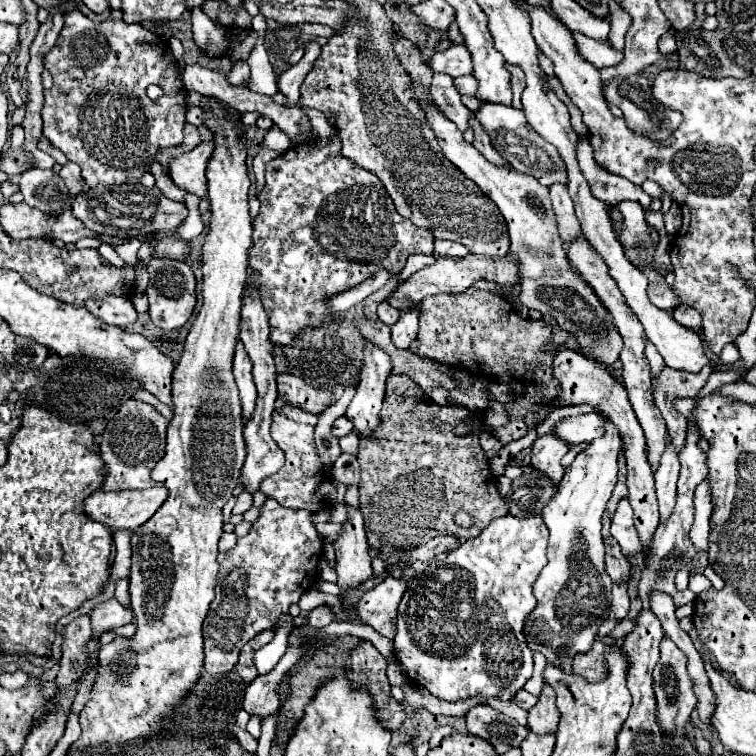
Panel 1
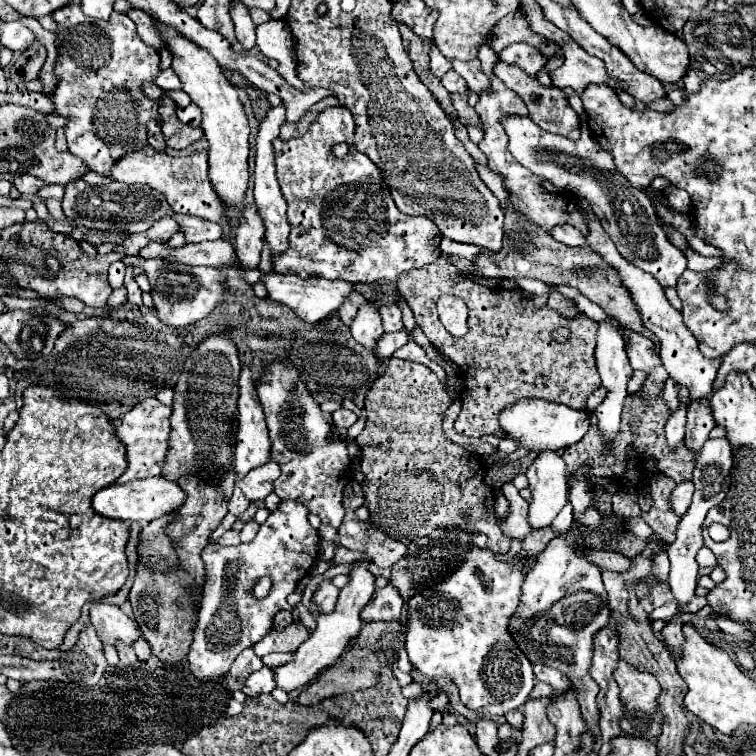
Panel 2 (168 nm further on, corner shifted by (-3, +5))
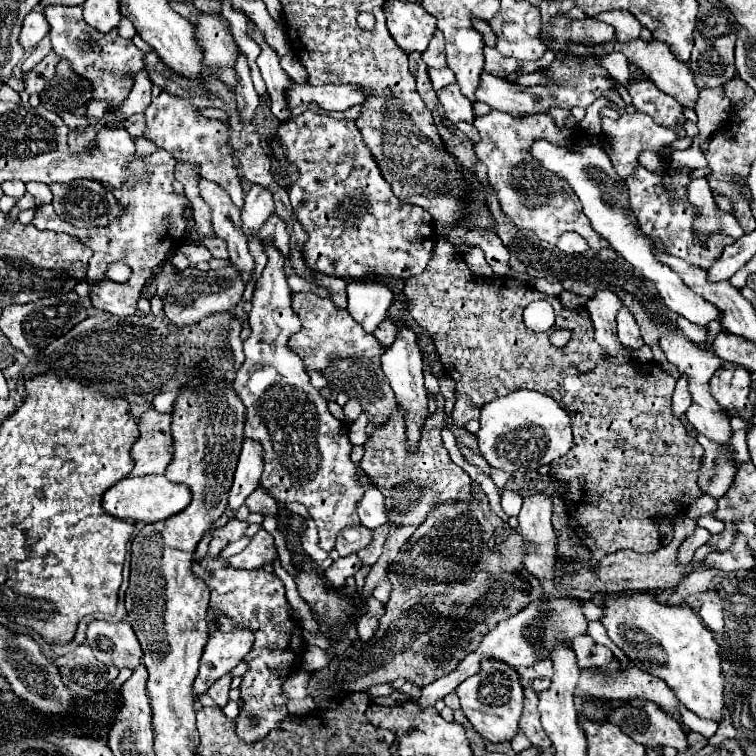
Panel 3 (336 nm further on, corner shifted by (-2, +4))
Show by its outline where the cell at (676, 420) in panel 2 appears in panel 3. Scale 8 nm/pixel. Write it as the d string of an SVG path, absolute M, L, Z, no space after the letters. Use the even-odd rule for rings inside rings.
M679 377L677 387L675 387L675 393L673 393L673 413L679 419L683 419L685 417L685 411L689 409L689 405L691 405L691 393L689 393L687 377Z

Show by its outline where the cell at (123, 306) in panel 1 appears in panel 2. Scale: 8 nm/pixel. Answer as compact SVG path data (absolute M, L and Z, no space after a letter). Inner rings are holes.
M162 218L158 220L150 230L142 232L142 234L132 234L130 238L126 238L126 242L117 245L116 249L112 251L112 254L96 255L96 258L90 258L86 256L78 242L66 234L56 234L56 232L50 232L48 226L42 222L42 220L36 220L36 222L24 222L24 228L20 232L20 238L22 242L28 242L28 244L36 244L38 242L44 242L42 248L46 252L52 252L52 256L56 256L60 262L64 262L64 270L58 274L58 276L46 276L46 274L38 274L32 266L24 266L20 262L14 262L10 260L10 276L14 278L14 282L22 288L30 288L38 294L38 288L42 292L42 296L50 298L50 296L67 296L75 297L85 303L87 306L100 308L100 310L106 310L106 312L112 312L114 308L108 306L108 298L112 294L112 288L108 284L108 266L112 262L122 260L124 254L138 254L140 248L144 248L150 240L170 240L170 236L178 230L178 224L172 220L172 218Z

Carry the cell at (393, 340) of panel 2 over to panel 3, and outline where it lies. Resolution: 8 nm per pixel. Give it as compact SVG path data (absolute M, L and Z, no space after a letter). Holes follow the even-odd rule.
M291 293L293 311L301 319L301 331L289 337L289 347L303 359L307 371L325 371L327 365L339 357L379 357L383 355L383 347L379 341L361 329L359 323L349 315L347 309L337 309L331 299L321 299L311 293Z

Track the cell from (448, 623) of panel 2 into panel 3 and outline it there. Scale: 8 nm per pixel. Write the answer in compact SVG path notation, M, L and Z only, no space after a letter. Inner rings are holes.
M485 661L483 669L475 675L463 681L455 693L461 699L461 709L477 735L481 739L487 739L491 743L503 743L513 741L513 737L519 733L519 717L523 711L523 685L521 677L511 669L509 665L503 665L501 661Z

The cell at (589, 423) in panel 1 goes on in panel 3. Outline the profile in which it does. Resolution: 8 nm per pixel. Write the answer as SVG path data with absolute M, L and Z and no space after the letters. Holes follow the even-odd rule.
M519 389L485 403L475 437L483 459L491 467L507 473L537 471L541 465L549 465L563 457L573 445L569 415L549 395L529 389Z

